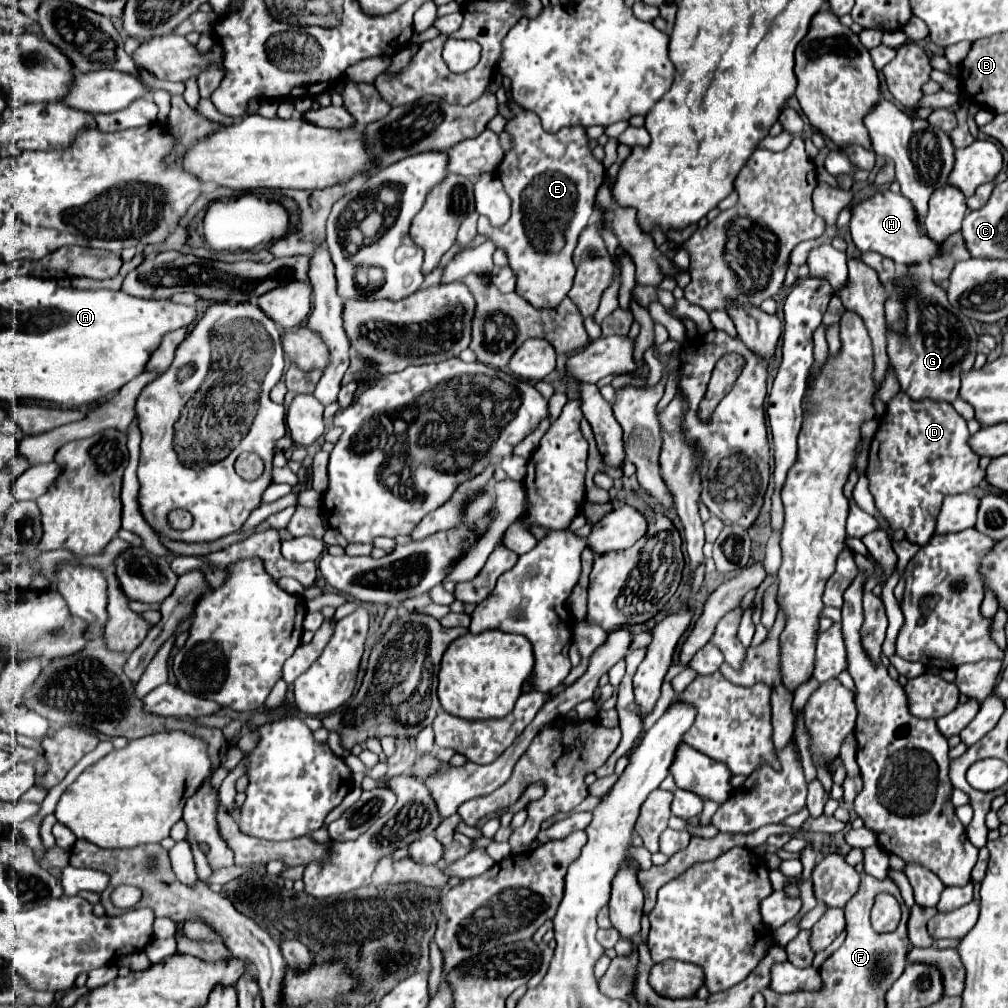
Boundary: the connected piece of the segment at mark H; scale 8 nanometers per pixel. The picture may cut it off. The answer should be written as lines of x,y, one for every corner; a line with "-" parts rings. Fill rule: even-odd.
890,190
876,192
872,198
866,198
862,202
852,204
850,208
850,234
860,252
878,252
882,256
892,258
898,266
918,264
926,262
932,256
938,254
938,244
934,244
926,232
924,226
918,226
914,208
908,198
902,194
894,194

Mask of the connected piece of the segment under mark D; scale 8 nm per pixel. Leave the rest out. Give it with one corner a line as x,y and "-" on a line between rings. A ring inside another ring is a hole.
904,392
894,396
894,400
888,404
880,428
870,444
866,478
870,480
870,494
874,496
874,504
880,510
882,518
892,530
904,530
908,542
920,546
928,544
934,534
936,516
940,512
944,496
968,492
986,478
986,472
978,466
980,456
970,450
968,440
970,434
966,428
966,420
952,408
952,404
932,400
912,402

